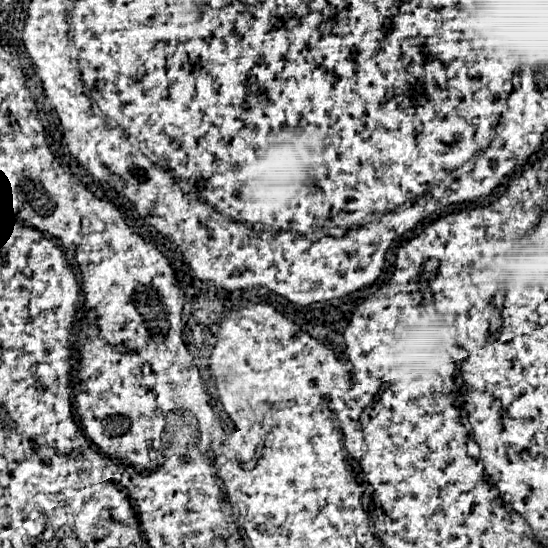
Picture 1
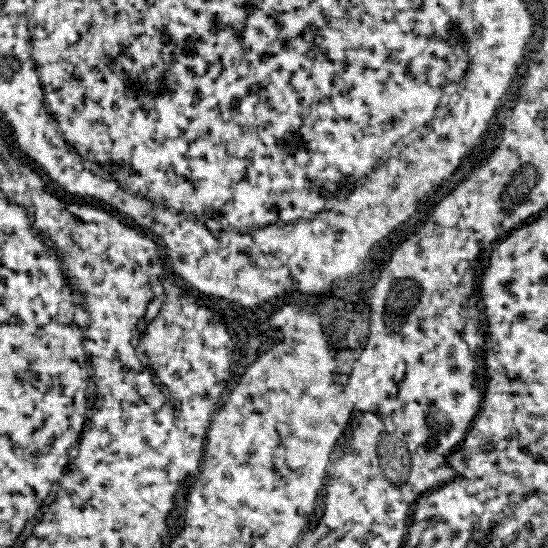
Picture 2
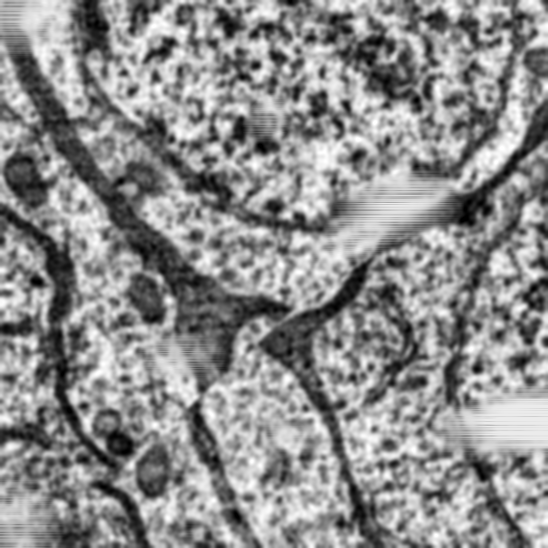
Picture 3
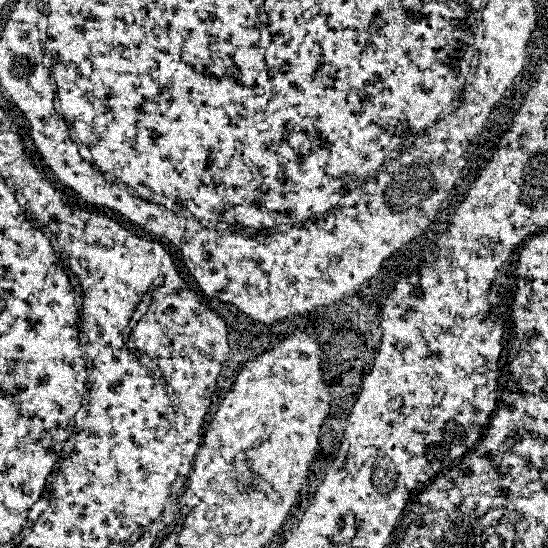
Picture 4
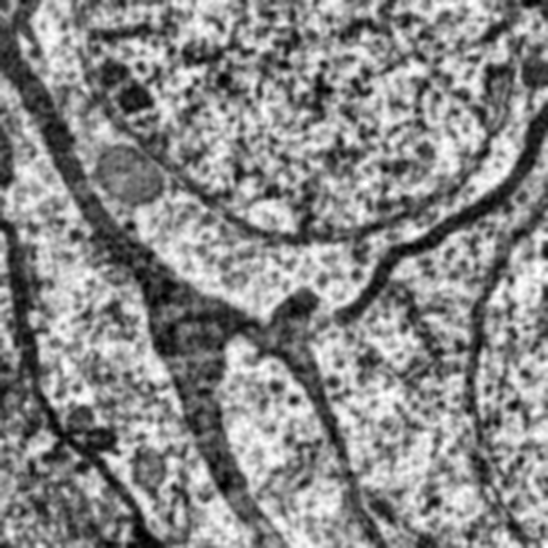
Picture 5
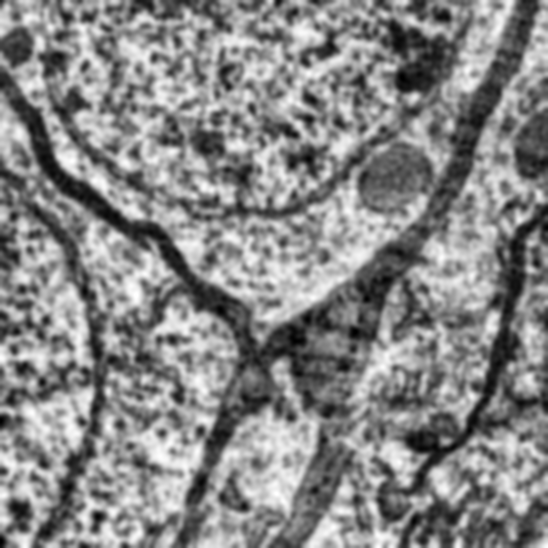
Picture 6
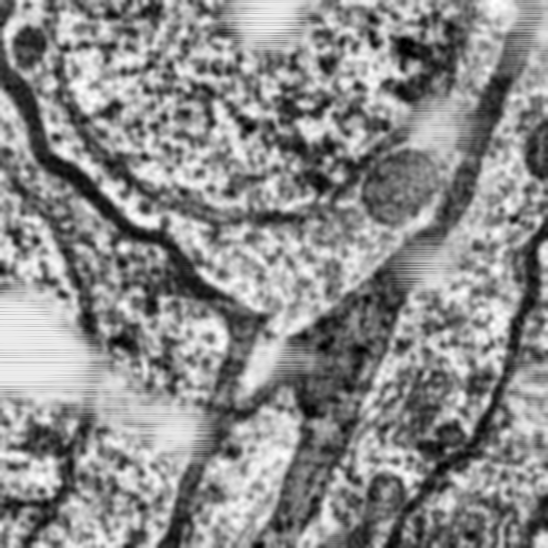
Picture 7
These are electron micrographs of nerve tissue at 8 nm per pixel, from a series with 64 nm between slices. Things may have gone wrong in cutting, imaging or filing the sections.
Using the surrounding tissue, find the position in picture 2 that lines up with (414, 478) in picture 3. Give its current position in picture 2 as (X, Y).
(133, 478)

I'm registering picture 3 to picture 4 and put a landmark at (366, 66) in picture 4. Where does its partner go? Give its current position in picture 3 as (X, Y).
(192, 57)

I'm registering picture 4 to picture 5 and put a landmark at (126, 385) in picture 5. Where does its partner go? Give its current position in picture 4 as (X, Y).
(408, 397)

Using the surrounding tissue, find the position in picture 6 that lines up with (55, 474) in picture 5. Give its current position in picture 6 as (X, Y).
(470, 477)

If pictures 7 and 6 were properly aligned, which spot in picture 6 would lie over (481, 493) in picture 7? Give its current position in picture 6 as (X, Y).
(472, 484)

